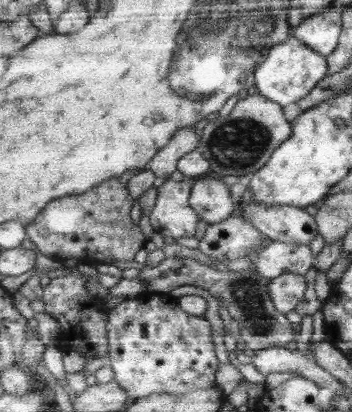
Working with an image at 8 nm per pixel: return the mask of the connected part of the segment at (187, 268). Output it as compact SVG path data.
M174 257L164 258L156 267L144 268L138 275L146 282L146 288L144 291L152 291L160 294L168 294L168 292L174 290L175 288L181 286L194 286L204 289L210 293L214 299L218 300L218 304L224 307L226 311L230 314L230 317L237 322L240 328L240 346L246 347L254 350L256 353L260 350L269 349L273 347L283 347L286 349L295 349L296 339L298 338L298 328L295 328L290 324L285 315L279 313L274 309L274 303L268 295L268 284L270 280L263 275L260 275L257 271L254 271L252 267L240 271L223 269L222 267L217 267L213 269L211 266L199 262L197 259L191 257Z

